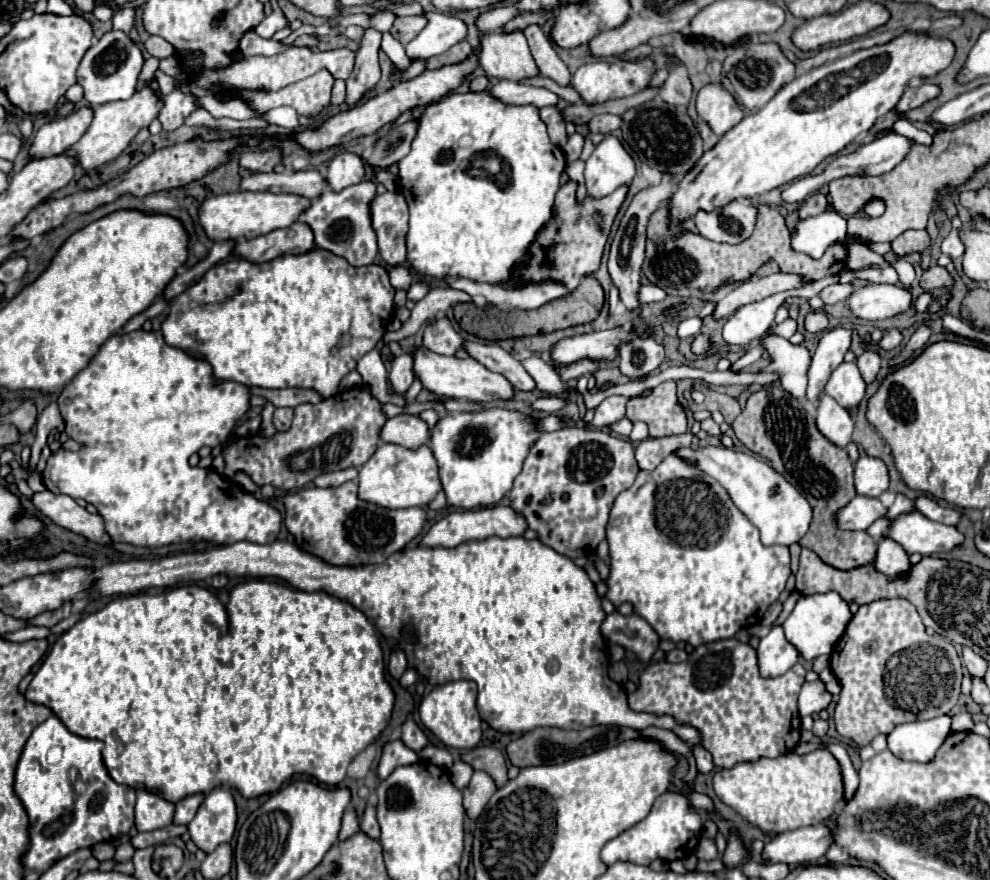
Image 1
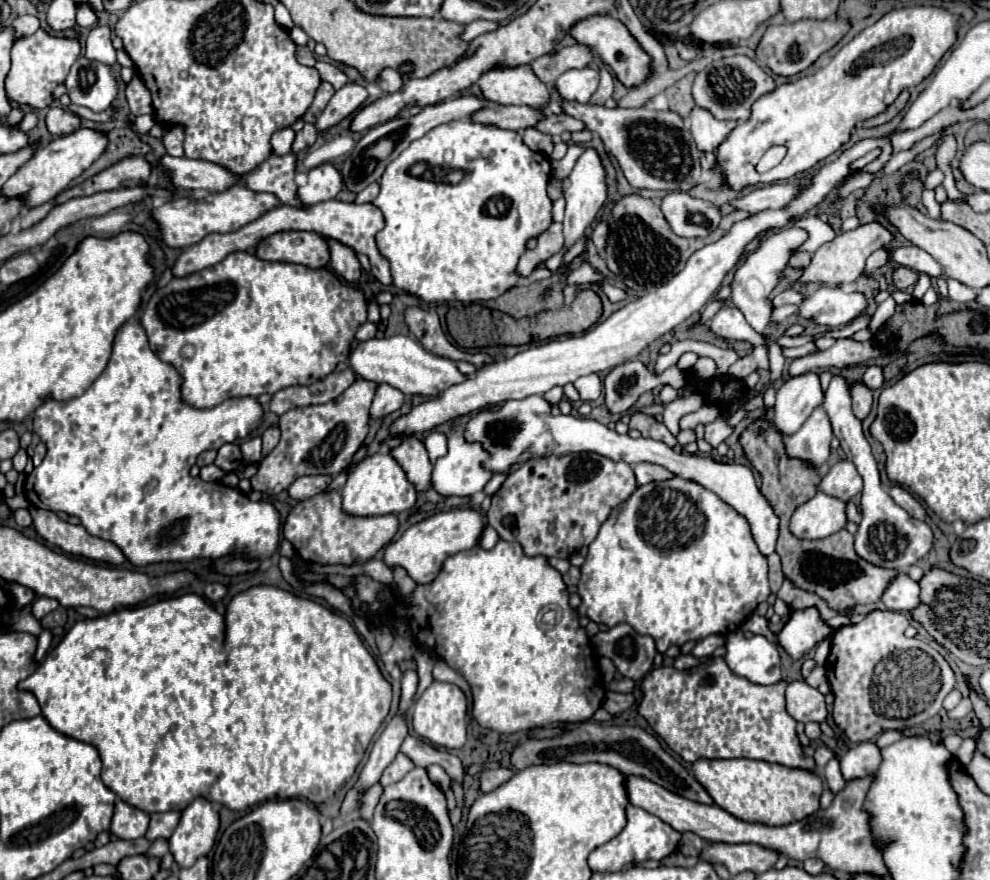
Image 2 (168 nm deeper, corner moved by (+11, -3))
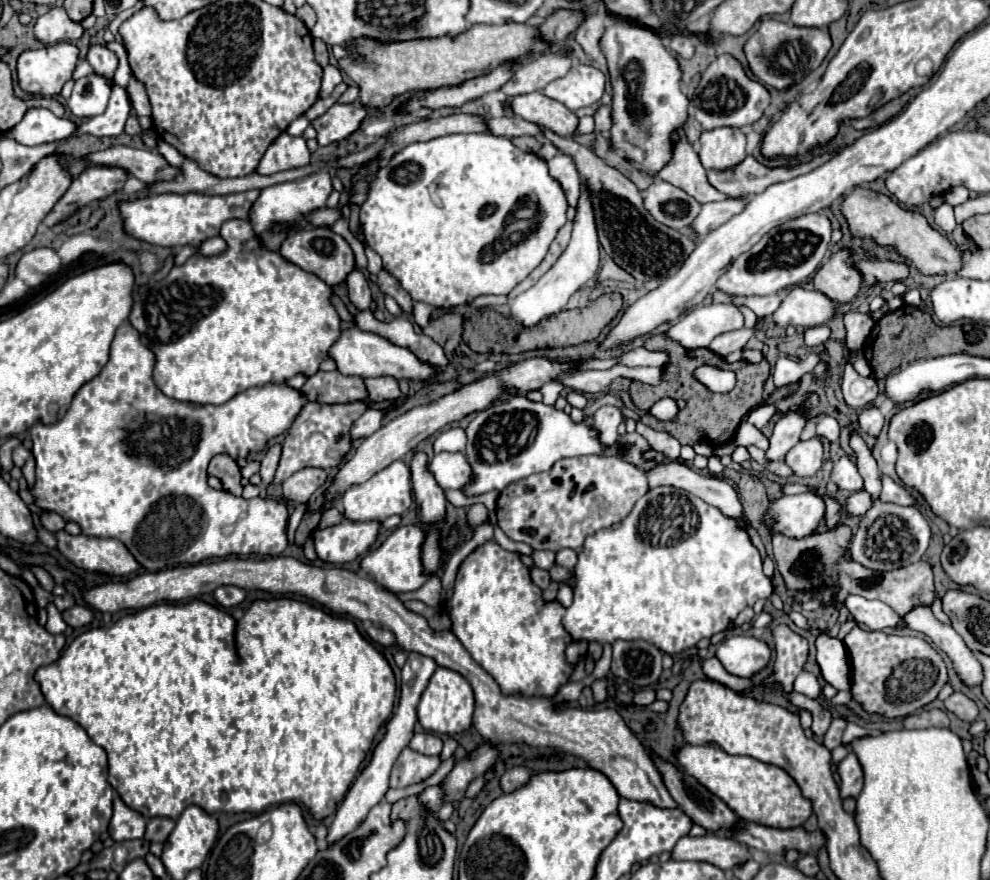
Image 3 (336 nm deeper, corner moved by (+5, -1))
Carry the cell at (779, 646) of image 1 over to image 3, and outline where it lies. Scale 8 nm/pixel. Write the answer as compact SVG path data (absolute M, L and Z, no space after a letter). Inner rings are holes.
M730 635L716 649L720 663L728 669L728 673L738 677L754 677L766 669L770 655L772 649L764 641L748 635Z

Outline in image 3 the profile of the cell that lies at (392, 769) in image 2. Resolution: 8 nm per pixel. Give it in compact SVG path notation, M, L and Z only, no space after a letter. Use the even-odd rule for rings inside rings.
M406 747L400 753L400 757L392 769L390 787L414 785L414 783L426 779L428 775L432 775L438 769L438 765L440 765L438 757L426 757L426 755L412 751L410 747Z

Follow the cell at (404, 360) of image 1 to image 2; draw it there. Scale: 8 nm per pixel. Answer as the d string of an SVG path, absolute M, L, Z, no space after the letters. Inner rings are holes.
M382 383L376 391L376 397L370 407L370 419L382 419L394 411L398 411L404 403L404 393L396 391L394 387Z

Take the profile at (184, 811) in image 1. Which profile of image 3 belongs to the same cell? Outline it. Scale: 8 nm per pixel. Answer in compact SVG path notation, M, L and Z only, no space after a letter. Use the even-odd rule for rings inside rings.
M152 817L148 821L148 827L146 827L146 841L158 841L158 843L164 843L168 839L168 835L172 833L176 821L174 819L168 819L168 817Z

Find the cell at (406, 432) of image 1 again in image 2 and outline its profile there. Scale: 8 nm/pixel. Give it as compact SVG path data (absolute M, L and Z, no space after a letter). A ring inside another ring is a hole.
M404 437L402 443L392 449L392 455L418 493L426 493L432 487L432 463L420 439Z

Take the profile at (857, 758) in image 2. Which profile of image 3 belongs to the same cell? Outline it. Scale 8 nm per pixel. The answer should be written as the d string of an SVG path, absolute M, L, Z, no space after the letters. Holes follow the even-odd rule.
M854 751L848 753L848 757L838 763L838 773L842 777L842 785L840 785L840 797L858 797L862 793L864 787L864 771L860 767L858 757L854 755Z

